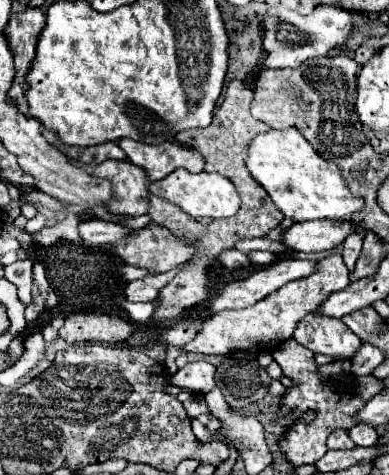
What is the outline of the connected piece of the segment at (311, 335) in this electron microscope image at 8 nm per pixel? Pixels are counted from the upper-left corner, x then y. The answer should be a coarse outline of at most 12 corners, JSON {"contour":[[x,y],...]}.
{"contour":[[312,314],[294,338],[314,354],[352,360],[360,338],[342,320]]}

